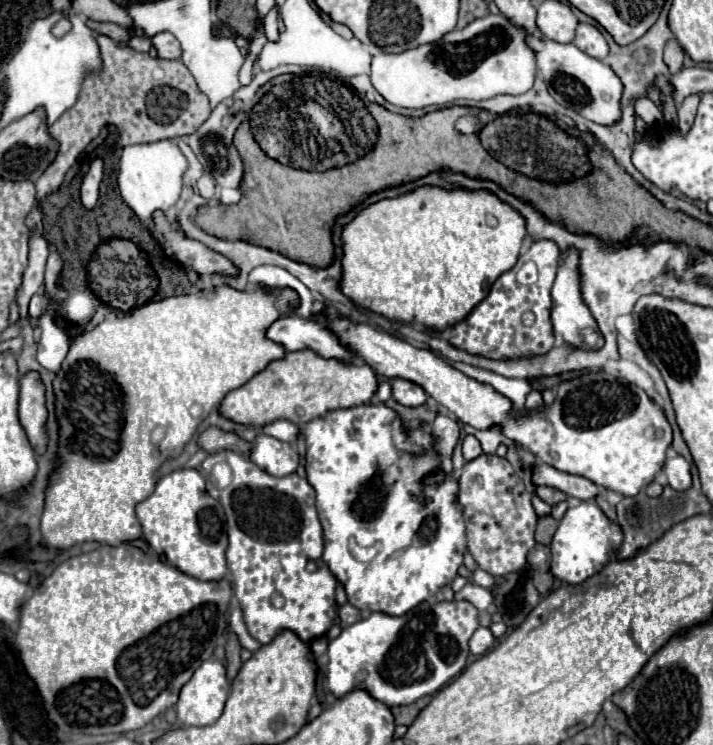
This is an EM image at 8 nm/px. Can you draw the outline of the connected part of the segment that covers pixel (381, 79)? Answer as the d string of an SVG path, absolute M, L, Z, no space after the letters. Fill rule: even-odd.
M503 14L473 20L463 30L447 32L439 42L423 44L399 54L375 54L371 60L371 84L395 106L427 108L443 106L457 98L487 100L499 94L525 94L537 76L535 52L527 44L525 28L517 28Z

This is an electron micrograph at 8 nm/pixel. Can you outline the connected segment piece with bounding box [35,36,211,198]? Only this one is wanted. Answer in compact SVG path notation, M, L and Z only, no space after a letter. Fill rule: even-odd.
M97 36L97 42L101 46L101 58L103 58L103 68L99 74L87 76L83 82L81 96L73 108L69 108L55 124L49 126L49 136L53 136L59 142L57 156L53 164L41 174L41 178L35 182L37 186L37 198L45 198L49 192L55 192L63 178L65 172L75 164L77 156L85 150L85 146L99 136L103 126L117 126L119 132L123 132L123 138L127 136L127 144L143 144L143 142L157 142L165 138L177 138L177 136L189 136L193 134L211 114L211 106L207 100L207 110L205 110L205 94L197 88L191 72L185 68L181 60L159 60L151 58L147 52L137 52L129 48L127 44L117 44L115 40L107 36ZM153 86L183 86L183 92L189 98L187 110L167 126L155 124L145 112L145 100L143 94Z

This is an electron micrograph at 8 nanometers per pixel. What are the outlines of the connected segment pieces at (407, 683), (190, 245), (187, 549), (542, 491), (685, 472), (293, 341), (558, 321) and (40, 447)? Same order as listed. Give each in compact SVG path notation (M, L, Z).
M435 598L419 604L405 616L375 612L347 628L329 642L327 648L327 692L341 698L357 688L367 690L375 700L389 708L411 704L435 694L465 668L467 642L479 628L479 614L469 602L437 602Z
M153 212L153 236L163 254L177 260L181 266L195 270L199 276L239 276L239 268L229 258L185 236L179 224L171 222L165 212Z
M183 468L163 476L153 494L137 504L137 518L143 528L143 538L161 562L199 580L223 580L227 576L225 512L219 500L207 494L205 478L197 470Z
M539 486L539 488L535 490L535 494L537 494L537 496L539 496L543 502L547 502L549 506L555 506L557 502L569 500L569 496L567 496L565 492L555 490L555 488L547 488L547 486Z
M683 456L667 458L665 460L665 476L671 488L675 490L687 490L691 486L691 472L689 472L689 462Z
M295 314L277 318L267 328L265 336L271 342L281 344L289 352L311 348L317 354L321 354L323 358L337 358L343 362L355 360L347 348L341 348L341 344L337 344L337 336L333 336L333 332L329 332L325 326L321 326L313 320L305 320Z
M567 250L561 254L561 266L551 290L553 296L553 310L551 310L551 320L553 320L553 330L555 334L561 334L561 338L575 346L575 348L601 348L603 338L597 330L597 324L589 312L589 308L581 300L581 288L579 288L579 256L575 250Z
M29 372L21 378L21 396L19 396L19 420L25 428L29 442L37 454L45 452L47 434L45 434L45 388L37 372Z

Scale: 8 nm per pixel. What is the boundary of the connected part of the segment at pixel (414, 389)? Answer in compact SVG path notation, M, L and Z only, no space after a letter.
M395 378L391 386L393 386L393 398L403 406L415 408L415 406L425 404L425 400L427 400L427 392L419 384L413 384L409 380Z

